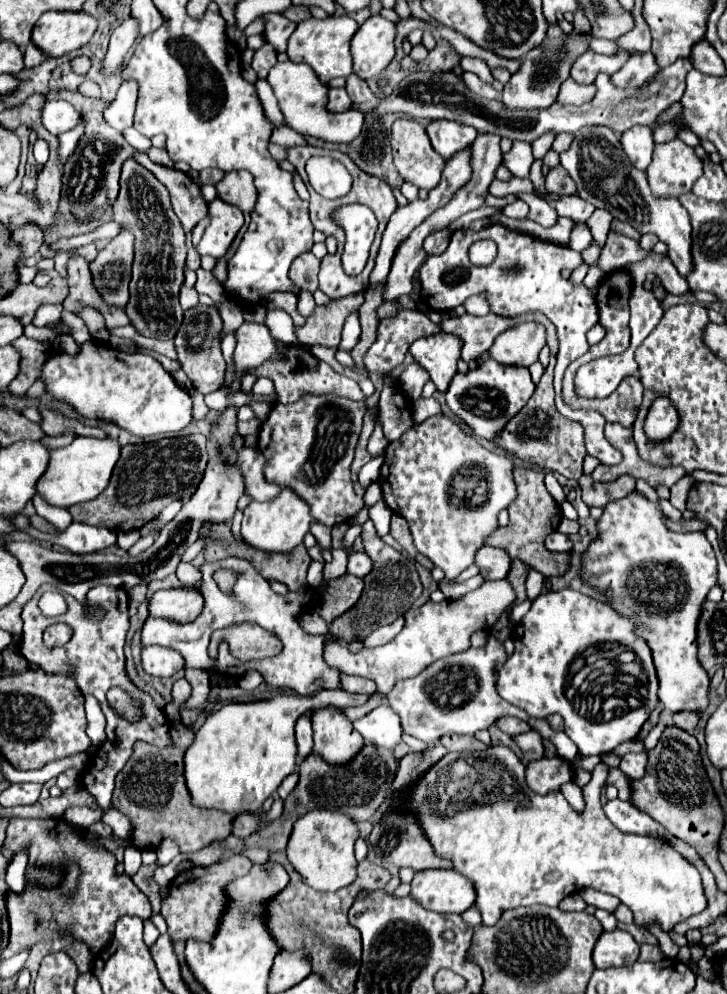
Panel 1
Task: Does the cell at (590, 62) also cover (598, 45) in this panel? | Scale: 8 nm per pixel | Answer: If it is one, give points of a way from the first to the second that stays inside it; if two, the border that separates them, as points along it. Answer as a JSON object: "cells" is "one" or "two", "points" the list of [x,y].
{"cells":"two","points":[[591,49],[594,52],[597,52],[598,54],[608,56],[616,55],[621,49]]}

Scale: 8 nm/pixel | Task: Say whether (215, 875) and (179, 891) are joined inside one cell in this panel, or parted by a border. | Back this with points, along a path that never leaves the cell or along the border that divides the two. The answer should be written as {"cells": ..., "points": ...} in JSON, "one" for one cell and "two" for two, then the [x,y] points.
{"cells":"one","points":[[197,883]]}

